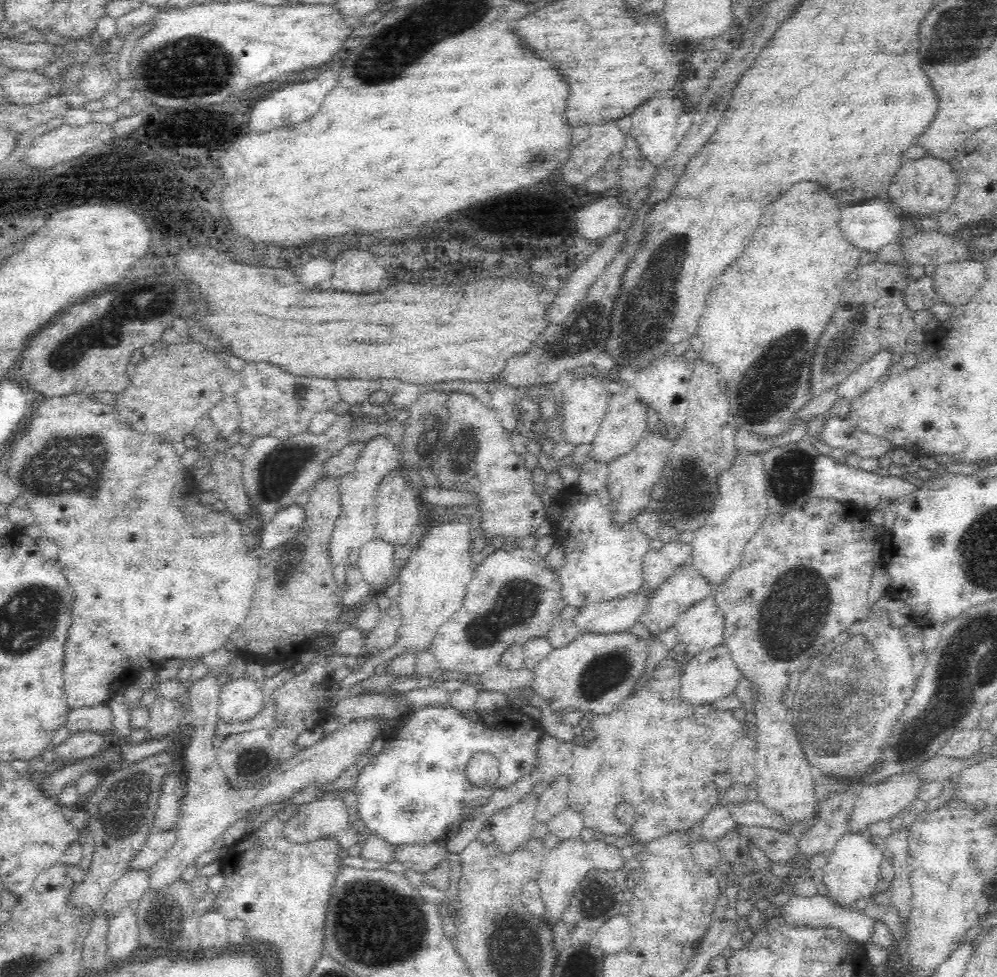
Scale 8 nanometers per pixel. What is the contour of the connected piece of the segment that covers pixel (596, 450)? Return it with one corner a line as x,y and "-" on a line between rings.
618,394
607,395
606,412
598,430
596,430
596,436
592,439
588,460
607,465
615,458
630,452
646,434
646,420
646,411
638,401
630,401

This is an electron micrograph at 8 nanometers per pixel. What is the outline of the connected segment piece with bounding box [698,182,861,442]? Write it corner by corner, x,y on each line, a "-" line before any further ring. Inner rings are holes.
802,182
786,190
764,210
760,226
754,232
754,242
730,264
722,280
714,286
704,318
700,320
698,338
702,340
703,349
699,359
704,365
714,367
726,382
723,392
730,403
736,428
744,428
762,442
772,442
788,432
805,404
816,397
810,364
814,362
818,340
841,300
842,282
858,265
861,254
860,249
838,236
839,210
818,184

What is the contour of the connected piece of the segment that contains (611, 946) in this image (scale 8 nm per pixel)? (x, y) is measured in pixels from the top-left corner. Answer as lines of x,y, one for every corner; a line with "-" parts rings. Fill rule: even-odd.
626,911
610,918
596,932
595,942
605,954
611,955
630,944
630,924
626,920

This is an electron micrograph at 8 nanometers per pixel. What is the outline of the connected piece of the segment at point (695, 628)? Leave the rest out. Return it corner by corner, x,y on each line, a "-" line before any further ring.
707,596
702,602
698,602
694,608
680,614
673,627
678,631
679,643
684,645
685,659
696,657
702,652
725,643
724,617
722,611
716,606
714,596

